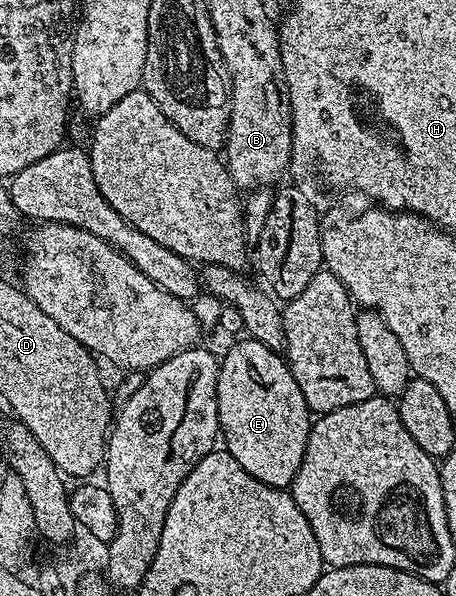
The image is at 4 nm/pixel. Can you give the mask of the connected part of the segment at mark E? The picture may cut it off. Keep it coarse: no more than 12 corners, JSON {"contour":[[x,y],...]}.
{"contour":[[239,338],[221,356],[226,452],[290,489],[313,413],[280,353]]}

